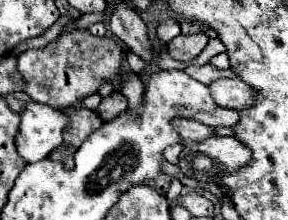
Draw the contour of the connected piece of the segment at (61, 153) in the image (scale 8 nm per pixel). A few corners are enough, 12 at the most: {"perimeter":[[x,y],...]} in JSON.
{"perimeter":[[70,107],[64,141],[50,153],[66,169],[86,137],[102,127],[96,111]]}

